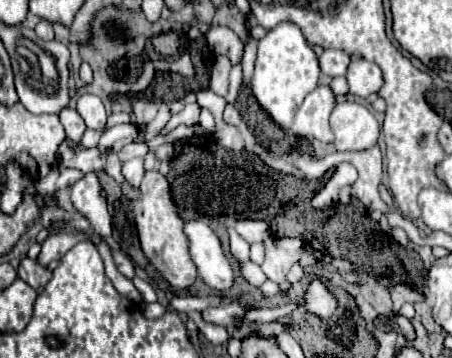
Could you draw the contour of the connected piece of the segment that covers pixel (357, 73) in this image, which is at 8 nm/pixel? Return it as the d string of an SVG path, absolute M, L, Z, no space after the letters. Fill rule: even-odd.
M359 58L359 60L351 60L349 64L347 82L349 82L349 94L367 98L369 94L379 92L379 88L383 86L383 74L377 64Z

